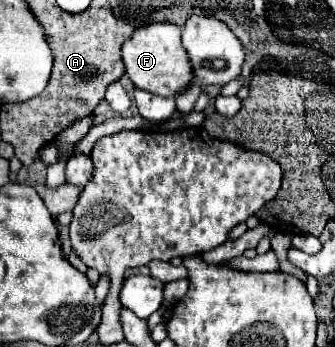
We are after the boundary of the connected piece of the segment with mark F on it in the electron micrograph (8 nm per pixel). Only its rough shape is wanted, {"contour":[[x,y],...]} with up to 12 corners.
{"contour":[[136,28],[122,44],[134,86],[176,96],[194,78],[180,28]]}

